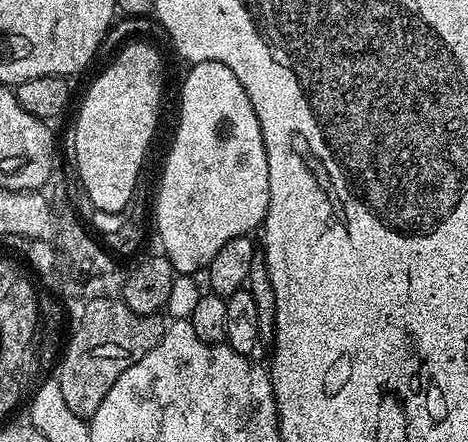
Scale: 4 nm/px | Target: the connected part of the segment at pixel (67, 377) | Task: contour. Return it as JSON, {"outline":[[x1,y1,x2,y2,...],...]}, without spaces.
{"outline":[[101,296,90,300,86,307,86,312,75,323,76,331,72,334,72,339,68,342,68,347,63,347,62,357,59,359,58,377,62,384,62,397,65,398,66,404,70,407,70,412,74,416,85,420,91,420,94,412,98,412,98,404,106,400,106,392,110,392,110,384,130,368,130,364,138,364,154,344,164,334,166,325,165,319,160,319,156,314,139,314,131,310,123,300,118,298,114,302,106,302]]}

